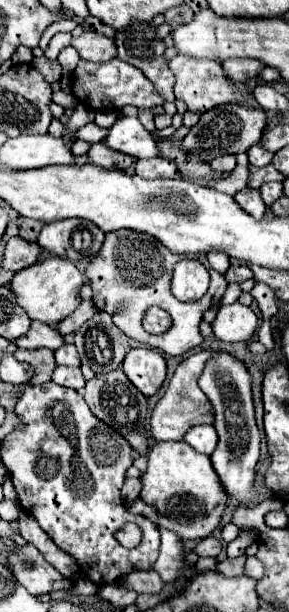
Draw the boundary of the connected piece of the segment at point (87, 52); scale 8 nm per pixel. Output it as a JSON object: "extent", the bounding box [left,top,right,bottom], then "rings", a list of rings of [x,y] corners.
{"extent":[71,31,115,61],"rings":[[[85,31],[79,37],[71,39],[71,45],[79,51],[81,59],[87,61],[111,61],[115,59],[115,41],[101,33]]]}

